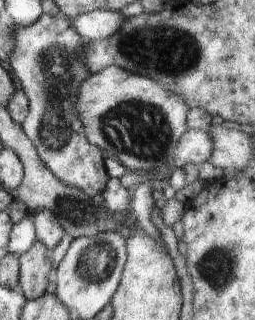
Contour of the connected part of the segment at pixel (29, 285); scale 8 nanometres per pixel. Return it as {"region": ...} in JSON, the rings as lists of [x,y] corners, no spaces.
{"region":[[[36,241],[19,256],[20,278],[17,287],[28,295],[29,300],[37,299],[47,292],[52,271],[50,253],[43,241]]]}

